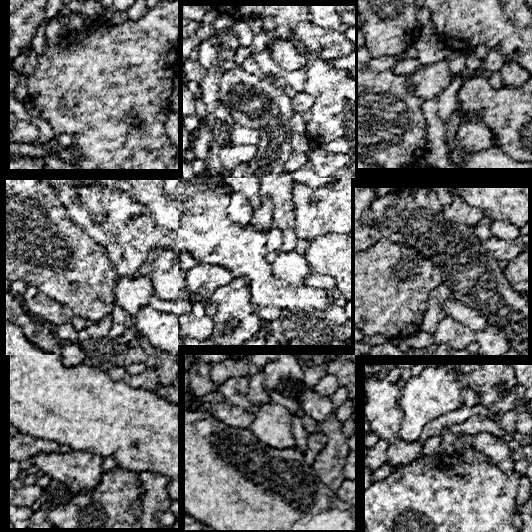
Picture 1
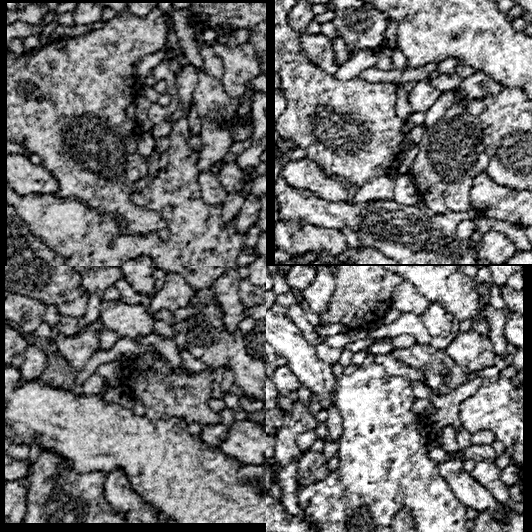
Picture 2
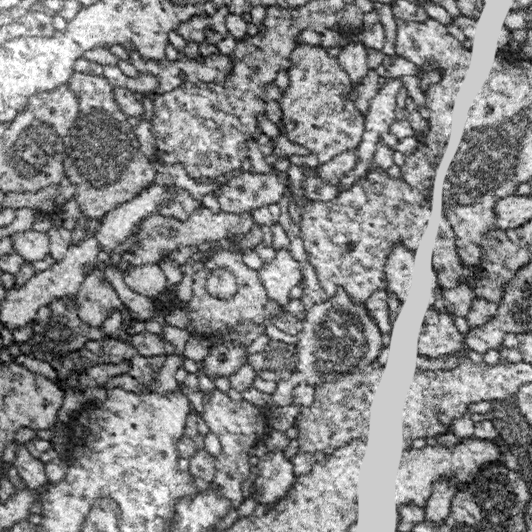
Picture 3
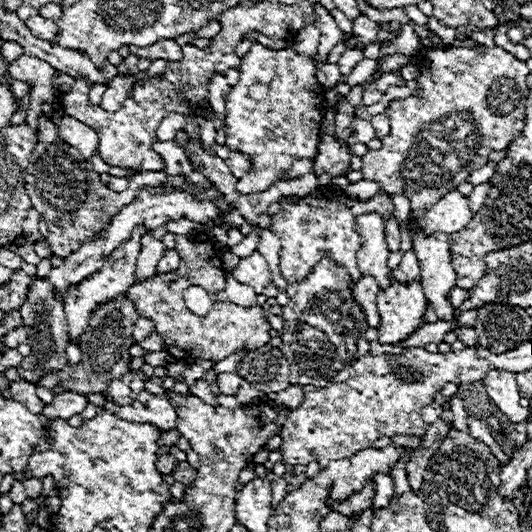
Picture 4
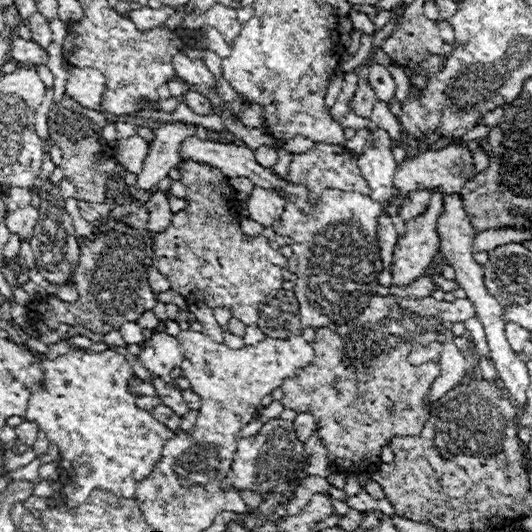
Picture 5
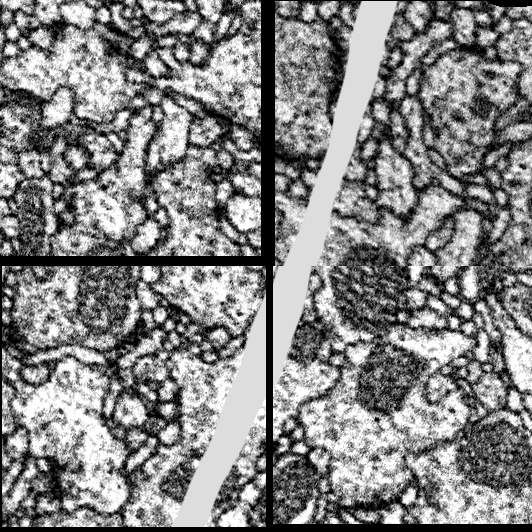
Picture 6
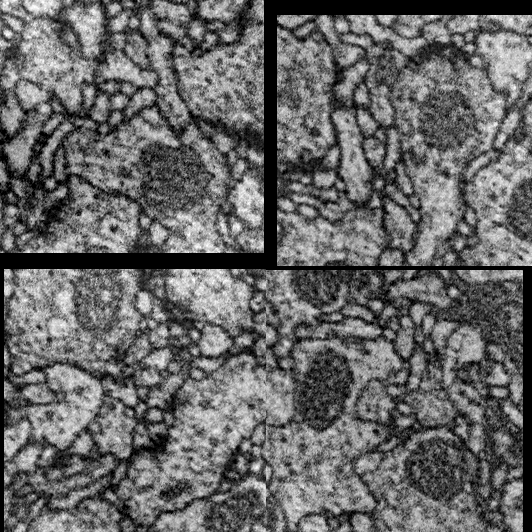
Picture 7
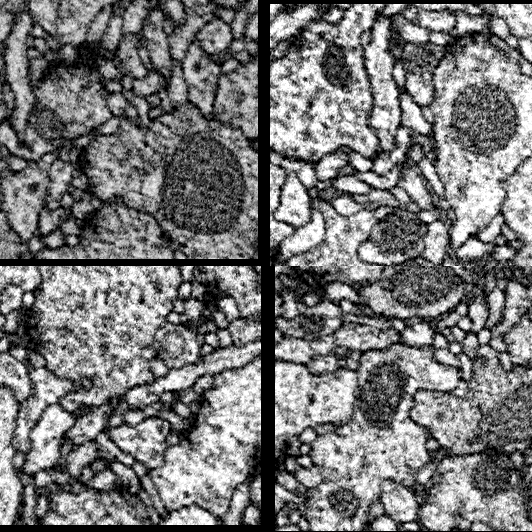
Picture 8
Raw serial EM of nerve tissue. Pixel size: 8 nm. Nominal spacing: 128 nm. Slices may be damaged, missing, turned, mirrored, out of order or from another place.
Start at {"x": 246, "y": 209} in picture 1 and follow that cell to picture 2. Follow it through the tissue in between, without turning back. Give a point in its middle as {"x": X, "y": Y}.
{"x": 233, "y": 202}

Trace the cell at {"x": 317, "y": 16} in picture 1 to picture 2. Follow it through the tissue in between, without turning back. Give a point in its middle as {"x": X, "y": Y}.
{"x": 300, "y": 15}

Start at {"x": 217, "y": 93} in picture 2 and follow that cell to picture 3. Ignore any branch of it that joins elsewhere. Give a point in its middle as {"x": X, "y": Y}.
{"x": 354, "y": 58}

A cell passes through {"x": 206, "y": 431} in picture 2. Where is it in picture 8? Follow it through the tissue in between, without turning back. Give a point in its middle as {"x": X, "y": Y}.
{"x": 310, "y": 478}

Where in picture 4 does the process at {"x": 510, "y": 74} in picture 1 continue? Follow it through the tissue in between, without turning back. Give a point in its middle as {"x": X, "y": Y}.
{"x": 63, "y": 189}

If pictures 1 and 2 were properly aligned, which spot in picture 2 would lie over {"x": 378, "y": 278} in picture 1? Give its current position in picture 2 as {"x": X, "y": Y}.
{"x": 339, "y": 280}

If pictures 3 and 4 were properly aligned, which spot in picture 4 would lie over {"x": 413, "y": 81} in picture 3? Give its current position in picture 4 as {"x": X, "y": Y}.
{"x": 371, "y": 83}

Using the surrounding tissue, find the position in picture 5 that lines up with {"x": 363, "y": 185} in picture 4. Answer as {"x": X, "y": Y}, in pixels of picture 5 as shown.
{"x": 377, "y": 133}

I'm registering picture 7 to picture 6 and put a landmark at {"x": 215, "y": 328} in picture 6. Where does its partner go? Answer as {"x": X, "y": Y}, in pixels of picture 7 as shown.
{"x": 212, "y": 343}

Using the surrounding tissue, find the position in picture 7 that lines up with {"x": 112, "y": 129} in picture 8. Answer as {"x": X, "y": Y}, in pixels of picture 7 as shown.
{"x": 76, "y": 117}

